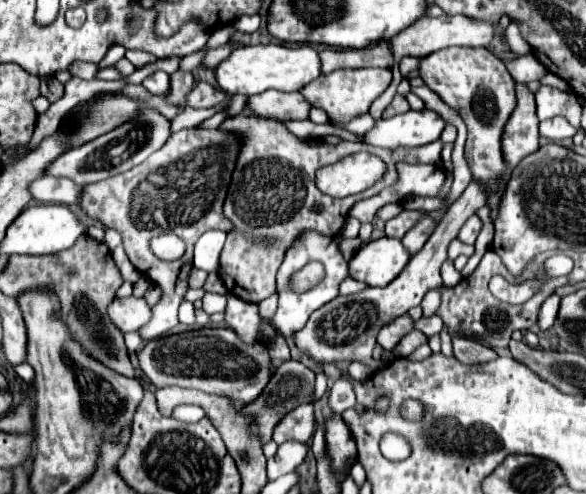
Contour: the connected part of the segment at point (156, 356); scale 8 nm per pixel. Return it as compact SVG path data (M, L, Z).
M198 329L178 335L152 339L138 351L138 365L156 389L162 387L186 387L204 393L228 397L234 409L246 407L270 381L272 359L266 345L242 343L232 329Z

